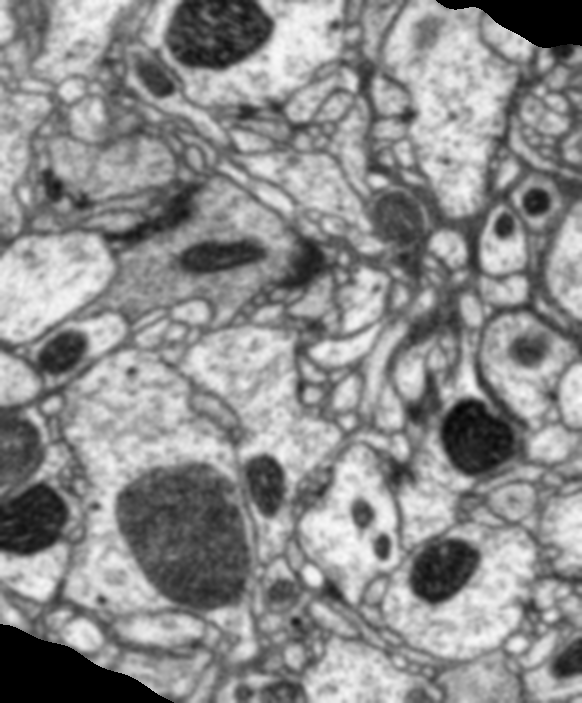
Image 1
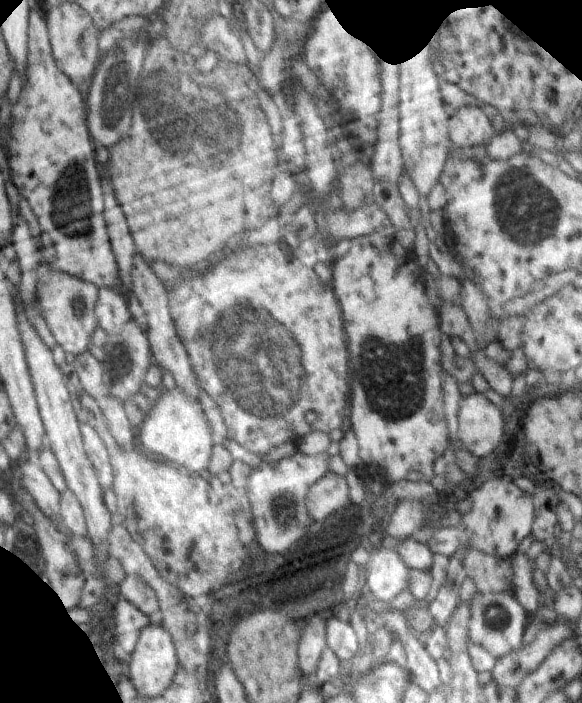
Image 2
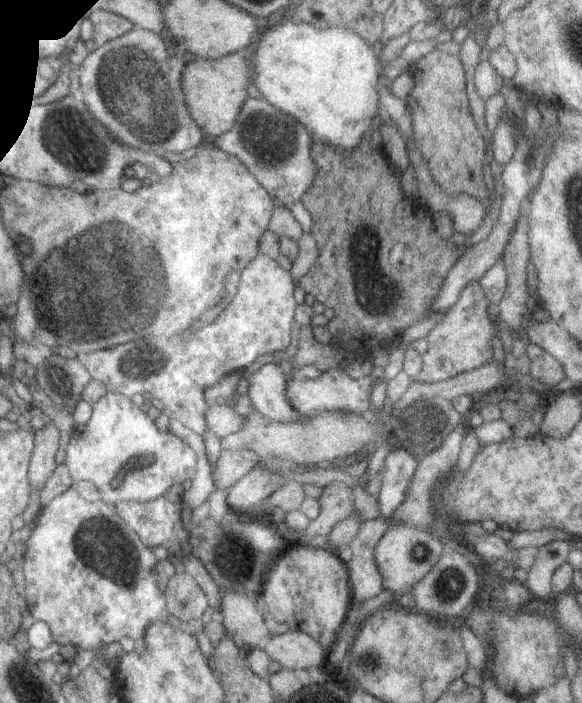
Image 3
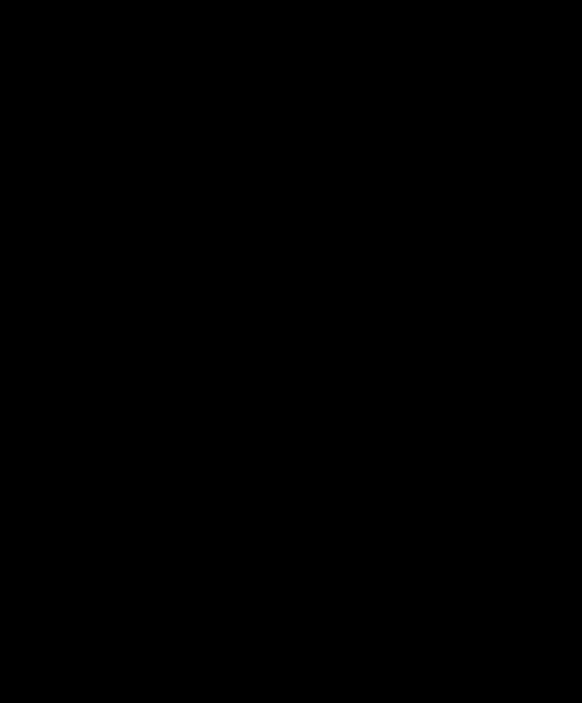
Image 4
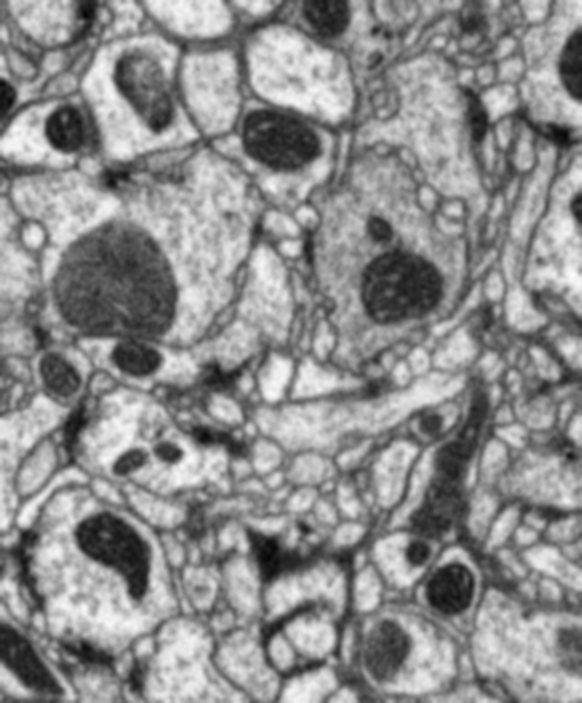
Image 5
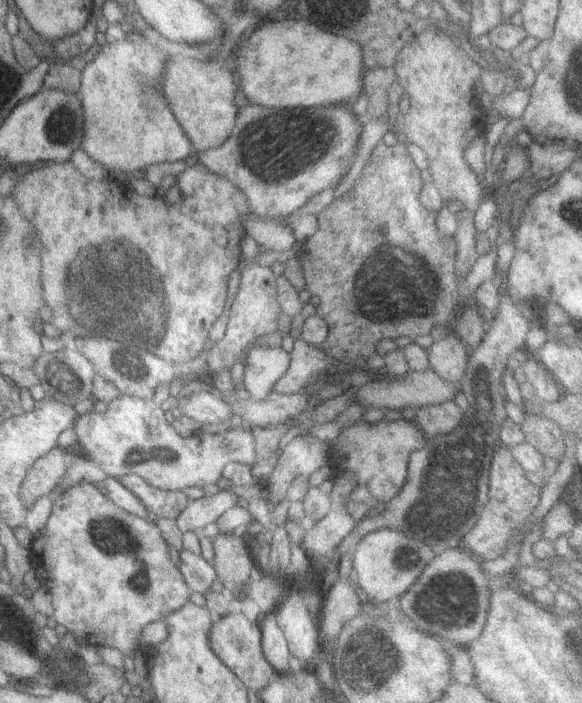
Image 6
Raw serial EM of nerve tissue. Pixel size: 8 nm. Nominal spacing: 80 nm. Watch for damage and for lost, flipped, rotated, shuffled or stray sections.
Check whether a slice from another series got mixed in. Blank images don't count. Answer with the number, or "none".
2

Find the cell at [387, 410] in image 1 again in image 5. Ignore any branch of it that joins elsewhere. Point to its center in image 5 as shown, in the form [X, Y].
[266, 456]

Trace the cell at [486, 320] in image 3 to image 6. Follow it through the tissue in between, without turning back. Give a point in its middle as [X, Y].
[447, 360]

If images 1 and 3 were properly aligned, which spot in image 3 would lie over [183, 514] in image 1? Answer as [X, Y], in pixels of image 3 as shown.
[109, 277]

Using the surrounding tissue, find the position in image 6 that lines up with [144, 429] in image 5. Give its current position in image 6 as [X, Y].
[142, 433]

